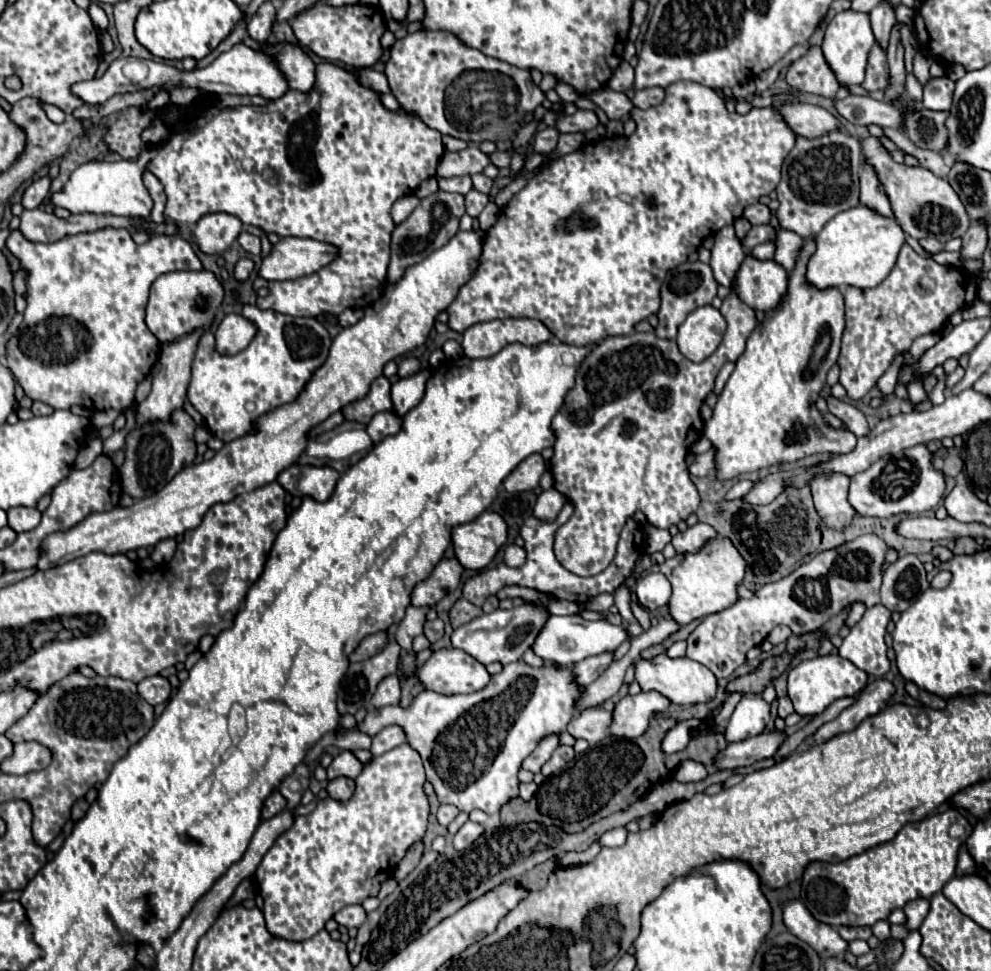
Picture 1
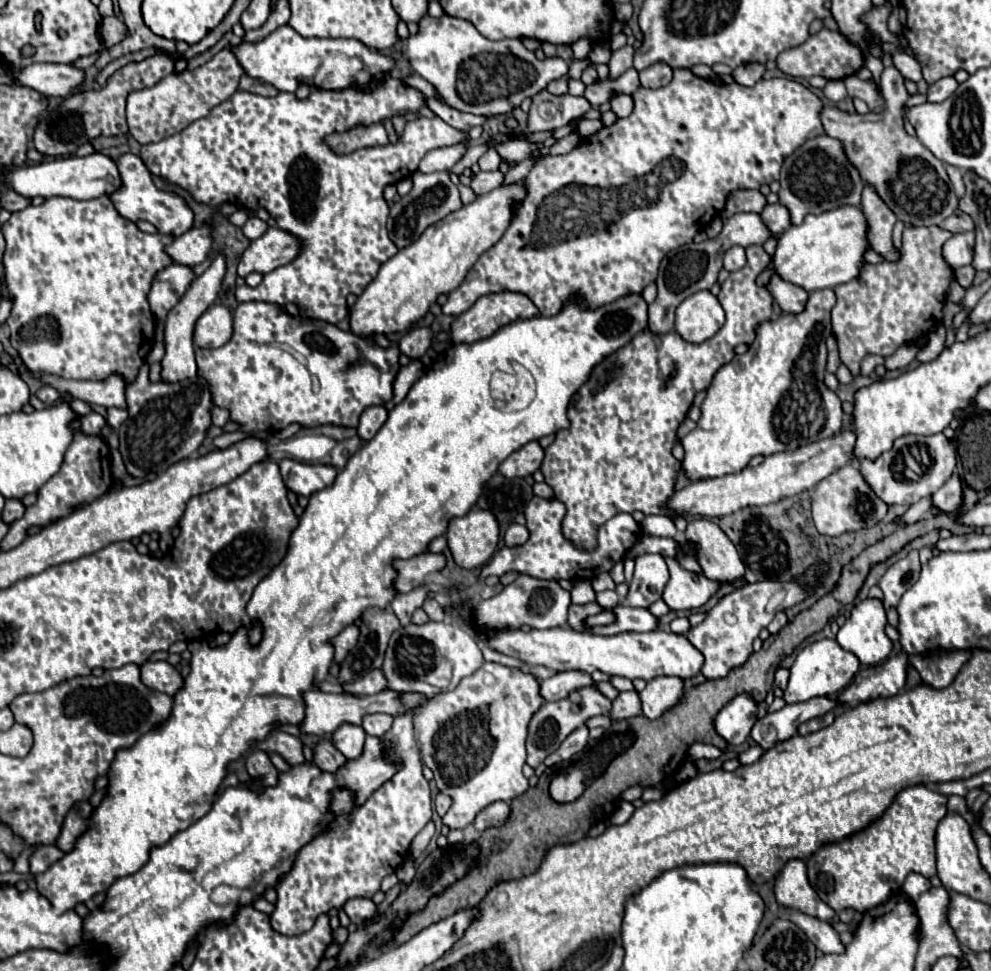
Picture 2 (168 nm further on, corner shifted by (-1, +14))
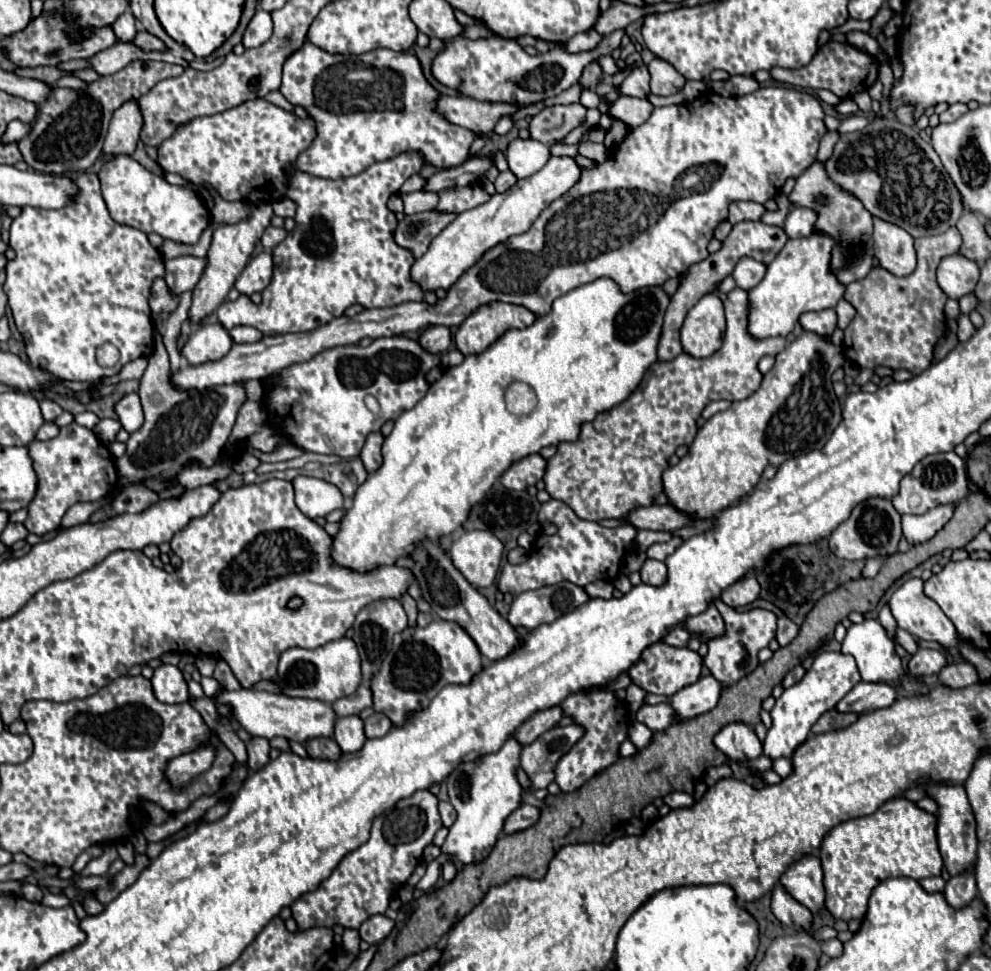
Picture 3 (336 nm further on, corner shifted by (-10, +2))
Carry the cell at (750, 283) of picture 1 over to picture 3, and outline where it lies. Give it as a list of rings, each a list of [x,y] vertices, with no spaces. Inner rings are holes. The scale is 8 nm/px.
[[[835,309],[807,311],[799,317],[799,323],[805,331],[813,331],[823,337],[829,337],[833,333],[833,329],[837,327],[837,315],[835,315]]]

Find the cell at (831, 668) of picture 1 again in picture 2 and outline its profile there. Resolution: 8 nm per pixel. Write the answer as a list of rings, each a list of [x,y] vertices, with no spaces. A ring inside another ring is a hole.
[[[834,639],[814,641],[798,653],[794,665],[790,667],[790,679],[784,689],[784,701],[788,705],[792,705],[792,703],[808,701],[812,697],[820,697],[820,695],[834,697],[852,681],[858,667],[860,667],[858,657],[854,653],[842,649]]]

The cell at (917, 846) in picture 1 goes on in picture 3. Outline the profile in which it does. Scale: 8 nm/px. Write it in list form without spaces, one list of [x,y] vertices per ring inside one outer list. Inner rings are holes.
[[[905,797],[891,799],[873,815],[833,827],[821,843],[819,859],[823,867],[827,911],[835,919],[863,919],[867,915],[871,891],[879,881],[889,877],[925,879],[941,875],[943,859],[937,847],[937,817]]]

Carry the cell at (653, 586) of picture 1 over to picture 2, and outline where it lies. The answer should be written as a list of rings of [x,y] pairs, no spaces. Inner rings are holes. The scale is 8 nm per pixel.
[[[640,555],[635,559],[635,569],[629,584],[624,605],[628,607],[650,607],[654,601],[662,599],[664,583],[668,581],[668,567],[662,555]]]

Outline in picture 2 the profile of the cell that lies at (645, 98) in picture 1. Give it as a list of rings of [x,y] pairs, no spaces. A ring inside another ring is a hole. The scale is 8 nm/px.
[[[654,63],[644,71],[640,71],[640,83],[642,87],[648,87],[648,89],[664,87],[670,83],[670,79],[672,79],[672,67],[666,63]]]

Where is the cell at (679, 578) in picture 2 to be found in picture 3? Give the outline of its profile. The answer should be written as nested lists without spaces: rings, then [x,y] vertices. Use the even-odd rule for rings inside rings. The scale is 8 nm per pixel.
[[[709,603],[709,607],[703,613],[695,615],[695,617],[687,617],[687,627],[691,631],[695,631],[701,641],[723,635],[723,619],[713,603]]]

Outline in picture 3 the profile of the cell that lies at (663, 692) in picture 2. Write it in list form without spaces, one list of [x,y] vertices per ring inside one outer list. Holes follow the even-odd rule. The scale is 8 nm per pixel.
[[[701,677],[697,683],[683,687],[675,695],[669,697],[669,705],[675,715],[675,723],[693,719],[697,715],[703,715],[711,711],[719,701],[721,685],[715,681],[715,677]]]

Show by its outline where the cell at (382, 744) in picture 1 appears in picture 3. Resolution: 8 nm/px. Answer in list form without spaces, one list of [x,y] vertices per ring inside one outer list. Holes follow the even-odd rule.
[[[373,713],[371,717],[365,719],[365,735],[369,739],[377,739],[377,737],[385,737],[391,731],[391,721],[383,715],[383,713]]]

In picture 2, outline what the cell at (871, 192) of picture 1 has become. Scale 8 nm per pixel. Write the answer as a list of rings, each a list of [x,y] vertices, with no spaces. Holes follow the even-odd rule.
[[[866,185],[862,193],[862,211],[866,217],[866,241],[868,245],[884,257],[884,261],[898,261],[900,251],[892,243],[892,229],[896,215],[888,205],[876,195],[876,191]]]

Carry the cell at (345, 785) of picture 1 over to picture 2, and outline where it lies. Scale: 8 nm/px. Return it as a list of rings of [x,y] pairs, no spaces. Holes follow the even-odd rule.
[[[318,741],[314,747],[314,763],[322,769],[322,771],[336,771],[338,767],[342,767],[346,761],[346,757],[334,747],[332,741]]]

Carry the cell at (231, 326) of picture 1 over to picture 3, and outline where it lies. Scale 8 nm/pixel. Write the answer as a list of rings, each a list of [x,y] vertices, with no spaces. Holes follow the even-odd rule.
[[[213,319],[191,333],[187,345],[183,347],[183,355],[191,365],[201,365],[207,361],[219,361],[229,353],[231,345],[233,339],[229,331]]]

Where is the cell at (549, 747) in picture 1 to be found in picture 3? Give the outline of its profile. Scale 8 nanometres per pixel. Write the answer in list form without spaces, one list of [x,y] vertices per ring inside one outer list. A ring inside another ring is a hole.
[[[571,723],[571,725],[555,725],[553,729],[549,729],[547,733],[539,735],[531,745],[525,745],[521,751],[521,767],[527,771],[527,775],[533,781],[533,789],[543,789],[547,787],[553,777],[555,777],[555,767],[559,763],[559,759],[571,751],[571,747],[585,735],[585,729],[579,723]]]

